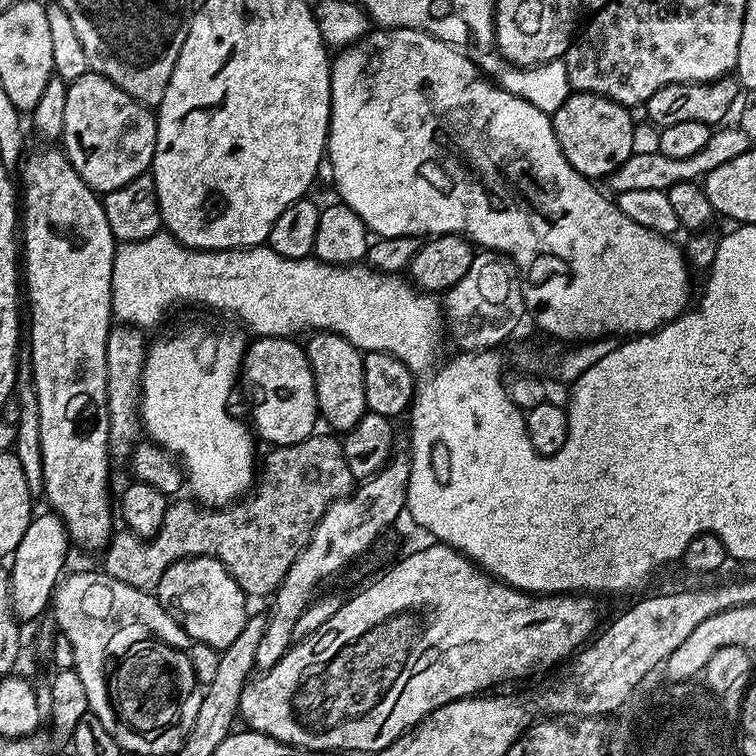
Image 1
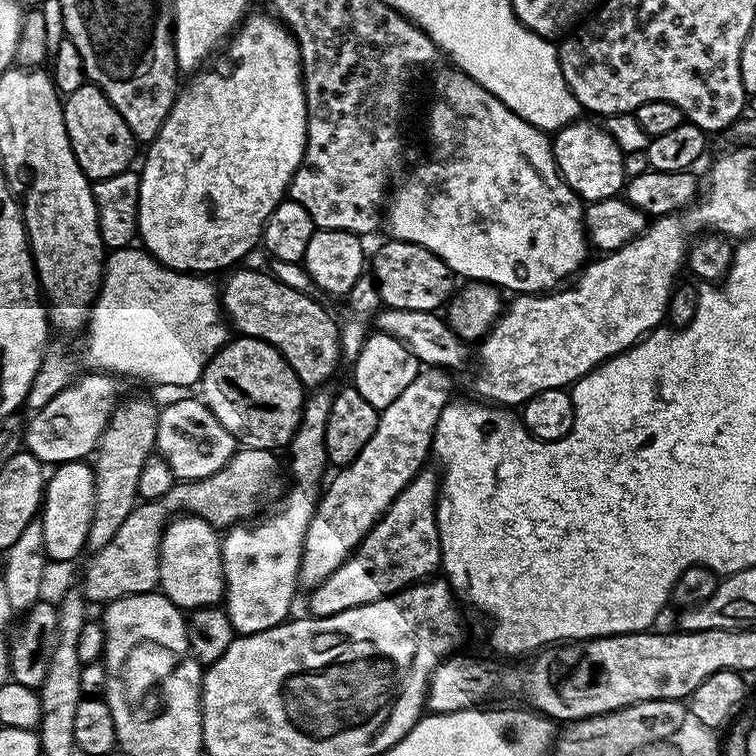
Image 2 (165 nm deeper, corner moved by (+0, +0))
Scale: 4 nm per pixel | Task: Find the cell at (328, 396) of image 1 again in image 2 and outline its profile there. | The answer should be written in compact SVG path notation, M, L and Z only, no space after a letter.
M241 267L241 272L233 271L228 281L222 284L222 304L226 309L226 320L239 335L265 340L274 350L287 356L288 364L294 374L300 379L305 389L315 390L325 387L328 379L336 372L336 367L342 364L340 354L340 324L335 320L316 298L302 294L298 290L290 290L290 286L282 286L267 271L255 272L252 268Z

